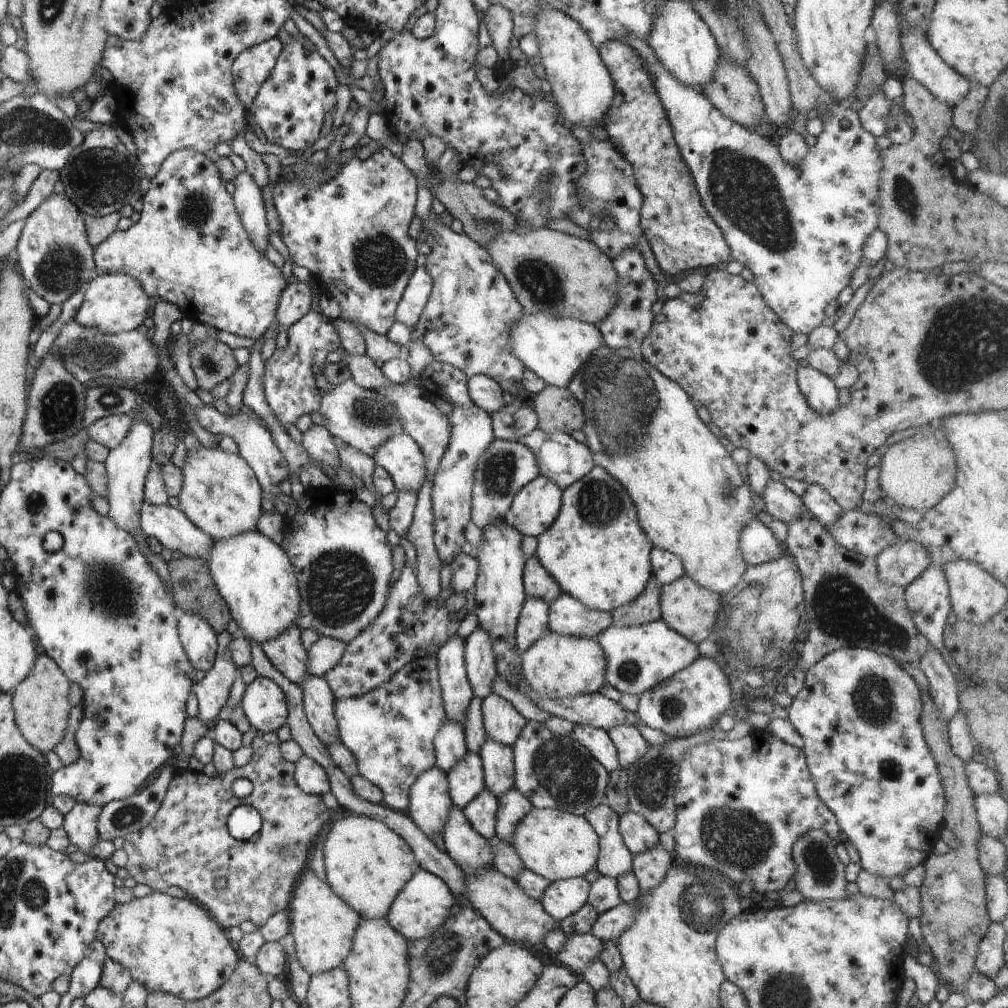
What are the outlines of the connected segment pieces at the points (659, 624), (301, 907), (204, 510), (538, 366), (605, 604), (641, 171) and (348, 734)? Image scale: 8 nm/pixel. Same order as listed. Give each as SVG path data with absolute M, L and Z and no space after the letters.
M662 620L633 626L610 626L595 639L605 655L605 683L622 693L620 706L637 713L640 696L695 662L699 646L677 634Z
M309 865L295 886L289 913L297 960L306 973L312 976L341 967L351 953L351 943L361 918L332 891L327 880L320 880L314 874Z
M201 445L194 452L187 452L181 472L183 488L178 496L178 509L199 530L218 541L256 529L258 518L263 514L263 489L252 468L239 454L228 454L219 447L207 448Z
M548 313L524 314L520 321L513 324L509 338L511 354L522 362L525 369L529 369L533 374L536 374L546 385L566 388L580 366L604 345L602 334L596 326L587 324L578 318L554 317Z
M595 465L588 474L562 491L562 509L556 521L538 537L534 554L544 569L555 579L561 591L570 594L588 609L612 613L616 608L634 601L652 576L653 545L640 527L634 504L618 480L604 468Z
M606 40L598 48L611 77L614 97L603 125L612 147L626 160L643 195L640 227L668 279L682 272L731 261L722 232L703 208L694 178L680 155L666 112L643 61L622 42Z
M418 656L402 666L383 686L364 695L336 699L333 708L339 740L356 760L358 774L382 792L388 807L396 811L406 810L412 784L421 773L436 765L433 739L447 718L435 658Z

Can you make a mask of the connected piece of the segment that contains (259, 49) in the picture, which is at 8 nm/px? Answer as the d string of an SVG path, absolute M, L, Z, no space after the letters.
M277 37L244 50L232 64L231 74L238 99L246 110L275 68L282 44Z

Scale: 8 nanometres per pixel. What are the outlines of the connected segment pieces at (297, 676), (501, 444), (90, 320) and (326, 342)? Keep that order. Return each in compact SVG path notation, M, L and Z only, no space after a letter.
M294 624L277 638L261 644L268 661L293 684L300 686L308 676L307 651L301 642L300 628Z
M495 439L480 456L474 474L471 520L482 528L504 521L515 495L539 476L538 464L532 450L519 441Z
M121 273L97 275L82 291L84 299L75 320L84 327L100 330L102 333L115 334L138 329L152 312L150 298L138 279Z
M313 310L288 328L288 335L288 346L277 348L274 355L263 362L266 403L286 430L290 424L295 424L300 416L319 411L321 392L316 386L316 370L322 370L329 352L343 352L341 338L333 320Z

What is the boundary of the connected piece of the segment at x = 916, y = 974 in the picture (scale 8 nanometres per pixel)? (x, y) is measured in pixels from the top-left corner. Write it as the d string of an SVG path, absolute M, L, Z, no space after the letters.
M906 951L904 958L902 973L914 980L916 984L915 994L920 999L919 1002L928 1005L932 1000L936 999L936 994L943 985L939 972L934 972L930 966L919 963L908 951Z

